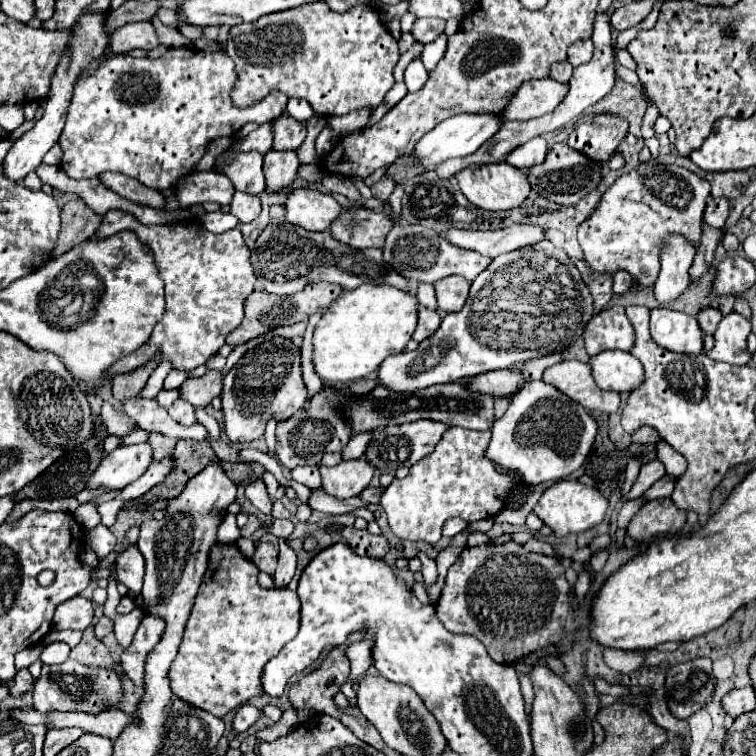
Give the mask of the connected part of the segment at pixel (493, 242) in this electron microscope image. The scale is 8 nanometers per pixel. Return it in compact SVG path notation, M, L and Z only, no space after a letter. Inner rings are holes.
M513 224L509 228L501 230L455 230L451 228L447 232L447 240L455 246L475 250L485 256L501 256L513 250L521 250L525 246L535 246L545 236L545 230L541 226L531 224Z

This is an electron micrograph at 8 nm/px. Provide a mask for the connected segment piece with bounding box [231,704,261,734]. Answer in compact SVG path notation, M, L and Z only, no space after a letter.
M243 704L239 710L237 710L237 714L235 714L235 718L233 718L233 724L231 724L231 728L239 734L239 732L245 732L257 718L259 718L259 710L255 708L255 706L249 706L249 704Z

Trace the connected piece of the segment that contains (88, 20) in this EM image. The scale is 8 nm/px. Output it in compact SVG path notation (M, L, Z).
M97 12L97 14L83 14L81 18L77 18L77 22L73 24L71 28L71 40L69 40L69 48L67 52L63 54L61 62L57 64L53 76L51 76L51 90L45 98L45 106L43 106L43 116L41 120L35 122L35 126L25 132L9 150L9 154L5 156L5 162L3 162L3 168L5 168L5 176L13 182L21 182L29 172L33 172L43 156L47 154L47 150L51 146L57 144L59 136L61 136L61 130L65 128L65 114L67 114L67 106L71 102L71 96L73 96L73 86L77 82L77 78L81 76L81 72L85 72L107 48L107 42L109 42L109 34L105 34L105 14L109 12Z

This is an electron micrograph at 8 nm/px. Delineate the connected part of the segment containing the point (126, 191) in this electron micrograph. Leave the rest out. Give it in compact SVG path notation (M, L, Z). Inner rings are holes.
M101 174L101 180L107 188L111 188L113 192L117 192L119 196L131 202L165 210L165 204L167 204L165 196L157 190L149 190L147 186L141 186L141 182L137 182L135 178L129 178L125 174Z

